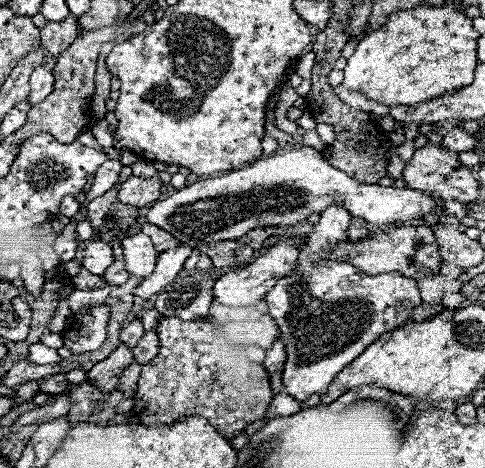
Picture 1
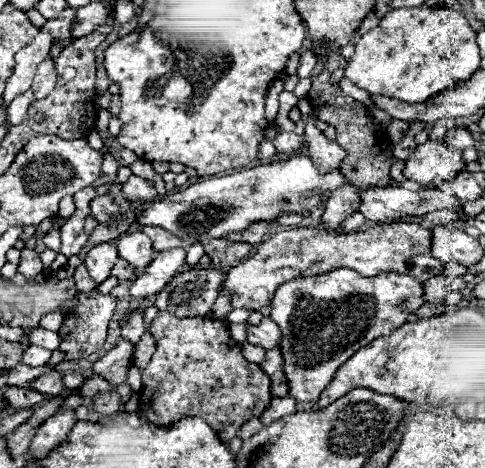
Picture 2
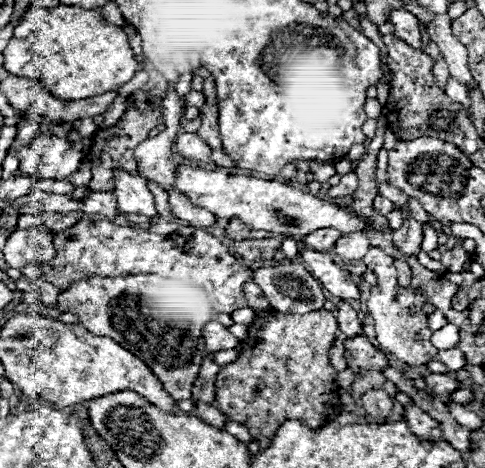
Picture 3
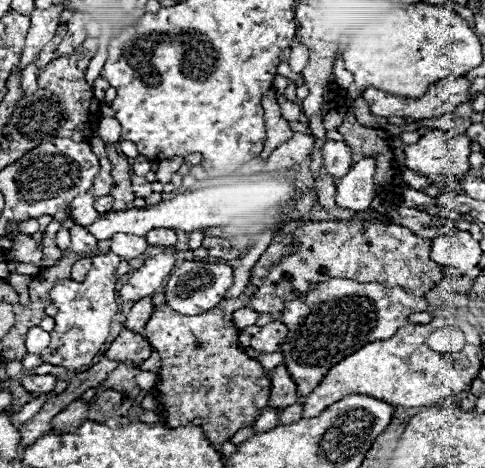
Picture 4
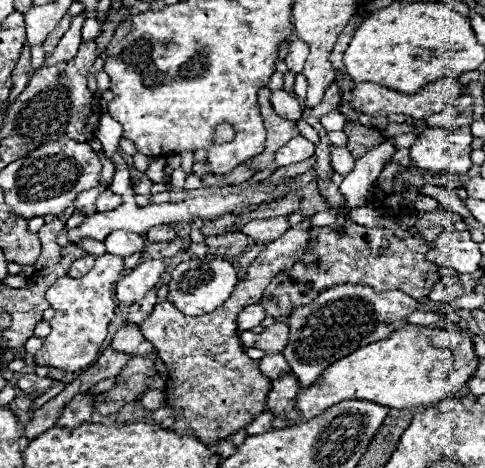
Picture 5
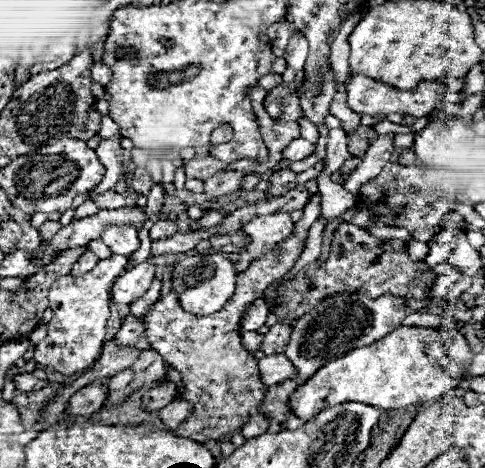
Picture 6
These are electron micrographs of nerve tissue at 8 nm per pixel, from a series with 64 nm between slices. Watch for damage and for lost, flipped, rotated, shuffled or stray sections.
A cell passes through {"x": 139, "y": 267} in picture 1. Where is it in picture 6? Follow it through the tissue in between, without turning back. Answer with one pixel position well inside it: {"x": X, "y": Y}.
{"x": 121, "y": 240}

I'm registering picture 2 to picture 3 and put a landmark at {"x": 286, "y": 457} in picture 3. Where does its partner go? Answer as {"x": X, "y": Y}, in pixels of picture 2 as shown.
{"x": 198, "y": 457}

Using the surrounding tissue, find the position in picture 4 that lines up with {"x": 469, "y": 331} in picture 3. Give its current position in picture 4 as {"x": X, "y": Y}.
{"x": 15, "y": 331}

